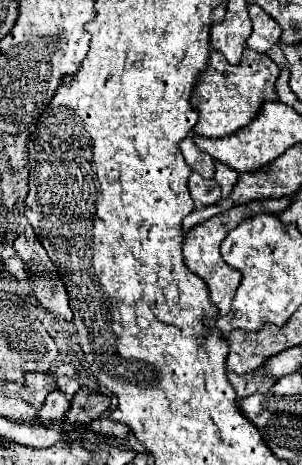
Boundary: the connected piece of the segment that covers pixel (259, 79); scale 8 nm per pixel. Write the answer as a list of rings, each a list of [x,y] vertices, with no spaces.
[[[244,48],[244,56],[238,66],[228,64],[220,52],[210,52],[208,68],[192,96],[192,104],[198,110],[198,124],[194,126],[194,132],[208,138],[222,138],[248,126],[258,116],[264,102],[276,100],[274,84],[278,74],[280,68],[268,58],[268,54],[254,52],[252,48]]]

